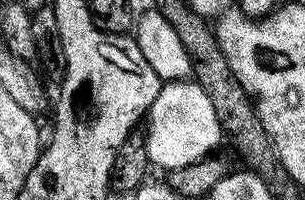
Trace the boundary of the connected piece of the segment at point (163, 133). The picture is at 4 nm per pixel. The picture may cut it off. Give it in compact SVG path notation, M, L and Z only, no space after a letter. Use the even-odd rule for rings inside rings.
M196 80L165 81L161 92L147 110L147 124L144 135L148 161L153 167L164 168L166 172L209 157L224 138L211 97Z

